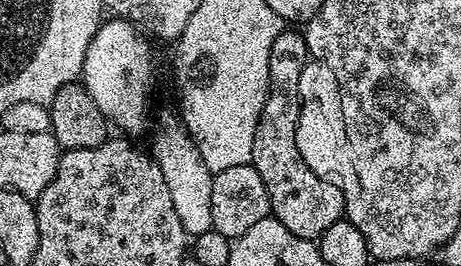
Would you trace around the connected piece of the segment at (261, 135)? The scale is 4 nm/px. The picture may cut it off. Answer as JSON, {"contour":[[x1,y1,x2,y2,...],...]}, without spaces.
{"contour":[[282,31,280,38,273,44,269,67,269,98,261,112,252,165,259,178,263,178,263,186,267,186,269,207,276,220,287,226,291,234,317,242,324,232,331,230,345,216,345,199,339,186,327,182,312,172,307,162,303,162,297,145,305,63,308,65,310,60,304,35,300,31]]}

